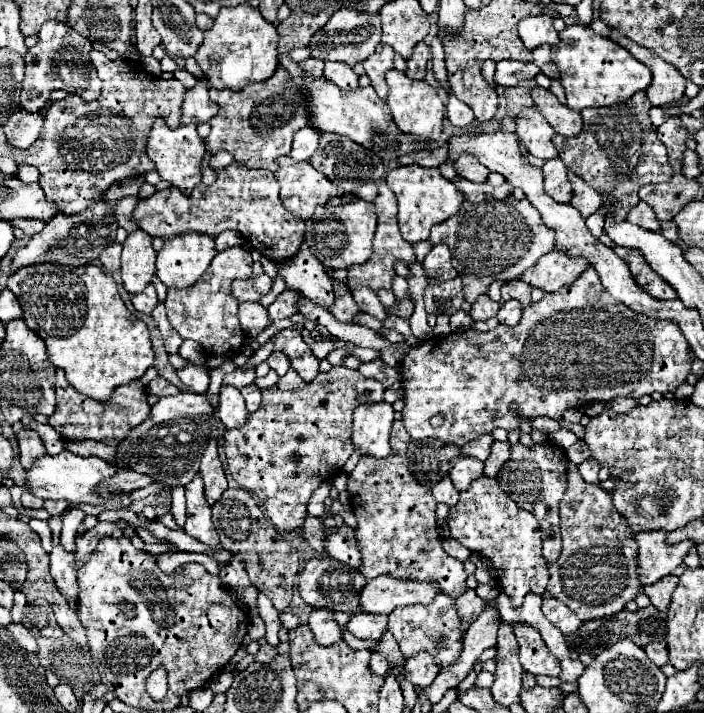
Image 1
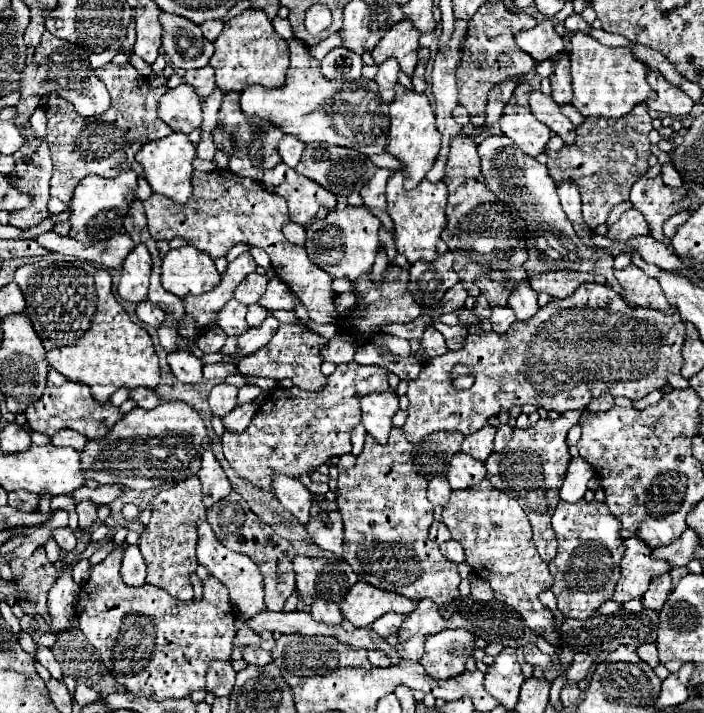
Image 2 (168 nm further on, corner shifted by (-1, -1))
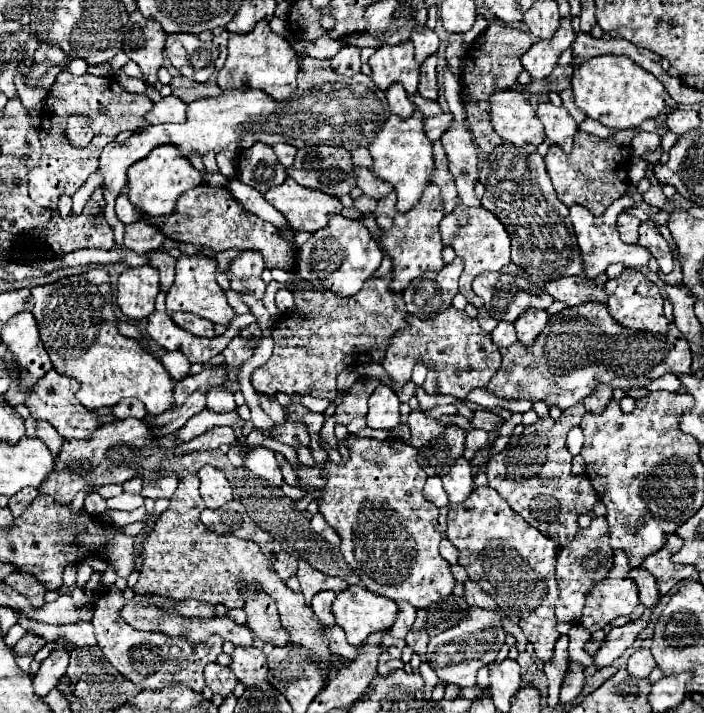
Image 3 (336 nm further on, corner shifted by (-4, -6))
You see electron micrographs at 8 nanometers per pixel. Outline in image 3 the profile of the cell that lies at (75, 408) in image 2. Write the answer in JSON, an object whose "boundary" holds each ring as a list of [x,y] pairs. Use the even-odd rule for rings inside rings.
{"boundary":[[[49,369],[45,377],[37,381],[37,385],[25,395],[25,407],[31,411],[33,419],[45,419],[49,421],[57,433],[65,439],[89,439],[91,433],[101,425],[99,415],[83,407],[76,399],[76,393],[80,383],[67,375],[59,375],[55,369]]]}

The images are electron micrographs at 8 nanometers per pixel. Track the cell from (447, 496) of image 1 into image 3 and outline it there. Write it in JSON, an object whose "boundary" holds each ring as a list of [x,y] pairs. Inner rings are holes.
{"boundary":[[[429,477],[425,487],[423,487],[423,495],[427,501],[431,501],[437,507],[445,507],[447,505],[447,493],[443,491],[441,479],[439,477]]]}

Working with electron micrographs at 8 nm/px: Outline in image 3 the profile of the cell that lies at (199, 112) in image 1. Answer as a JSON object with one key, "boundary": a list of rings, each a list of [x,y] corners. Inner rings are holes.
{"boundary":[[[163,97],[159,103],[153,105],[151,111],[145,113],[145,121],[151,125],[159,123],[183,123],[185,119],[185,109],[187,103],[183,103],[179,97]]]}

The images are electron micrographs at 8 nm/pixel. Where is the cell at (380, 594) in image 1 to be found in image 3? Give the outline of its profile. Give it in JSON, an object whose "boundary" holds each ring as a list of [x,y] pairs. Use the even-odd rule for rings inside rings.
{"boundary":[[[349,585],[345,591],[337,593],[331,613],[335,615],[335,623],[345,631],[349,645],[359,647],[365,643],[367,635],[393,625],[397,605],[359,585]]]}

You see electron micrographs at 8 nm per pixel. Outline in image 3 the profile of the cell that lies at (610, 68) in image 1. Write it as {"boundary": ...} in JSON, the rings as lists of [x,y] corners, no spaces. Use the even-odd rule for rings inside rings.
{"boundary":[[[599,55],[575,69],[571,79],[575,103],[587,113],[587,117],[601,121],[613,129],[631,129],[645,119],[659,117],[665,109],[677,103],[665,91],[663,83],[641,69],[633,59],[623,55]]]}

